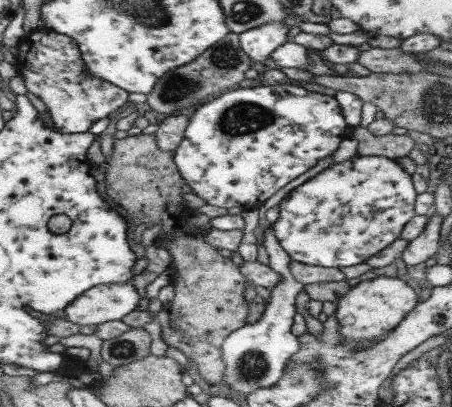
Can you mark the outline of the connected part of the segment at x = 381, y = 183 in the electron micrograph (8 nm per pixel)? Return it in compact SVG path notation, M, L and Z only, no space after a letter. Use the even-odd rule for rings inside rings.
M354 155L333 164L291 190L279 203L279 217L273 223L275 235L295 260L314 266L351 267L366 263L402 237L406 225L417 215L417 191L411 174L385 156Z

